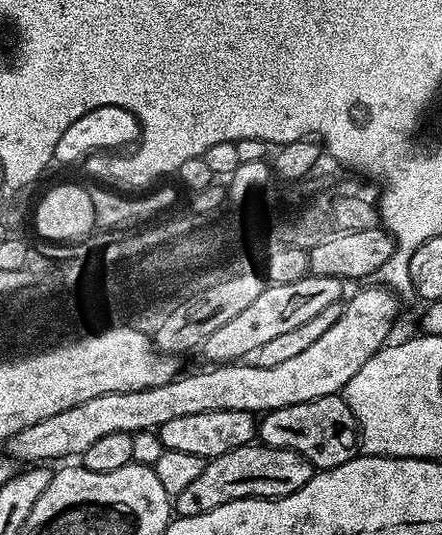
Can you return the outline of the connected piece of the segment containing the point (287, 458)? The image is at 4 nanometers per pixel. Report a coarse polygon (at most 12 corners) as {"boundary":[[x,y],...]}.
{"boundary":[[235,447],[174,496],[194,517],[302,489],[312,463],[290,449]]}

